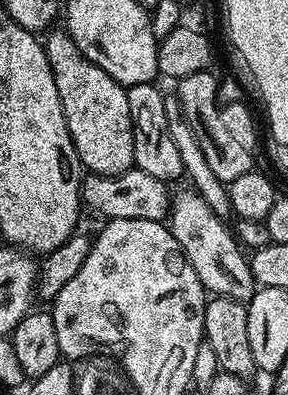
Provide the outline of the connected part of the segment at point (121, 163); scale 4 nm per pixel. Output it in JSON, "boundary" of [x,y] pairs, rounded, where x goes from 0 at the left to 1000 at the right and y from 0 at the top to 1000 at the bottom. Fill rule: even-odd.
{"boundary":[[[174,78],[149,109],[170,165],[191,187],[191,228],[205,228],[205,258],[226,281],[233,329],[253,352],[285,428],[326,446],[410,446],[465,423],[462,311],[455,268],[441,268],[434,215],[399,208],[385,187],[344,177],[330,157],[295,144],[236,81]]]}

